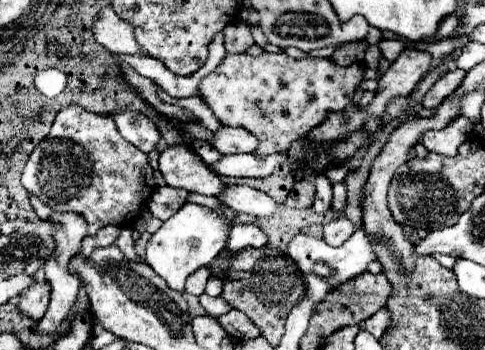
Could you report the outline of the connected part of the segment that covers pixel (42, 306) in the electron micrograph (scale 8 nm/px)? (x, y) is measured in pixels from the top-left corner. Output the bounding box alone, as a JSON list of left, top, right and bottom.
[17,283,51,321]

